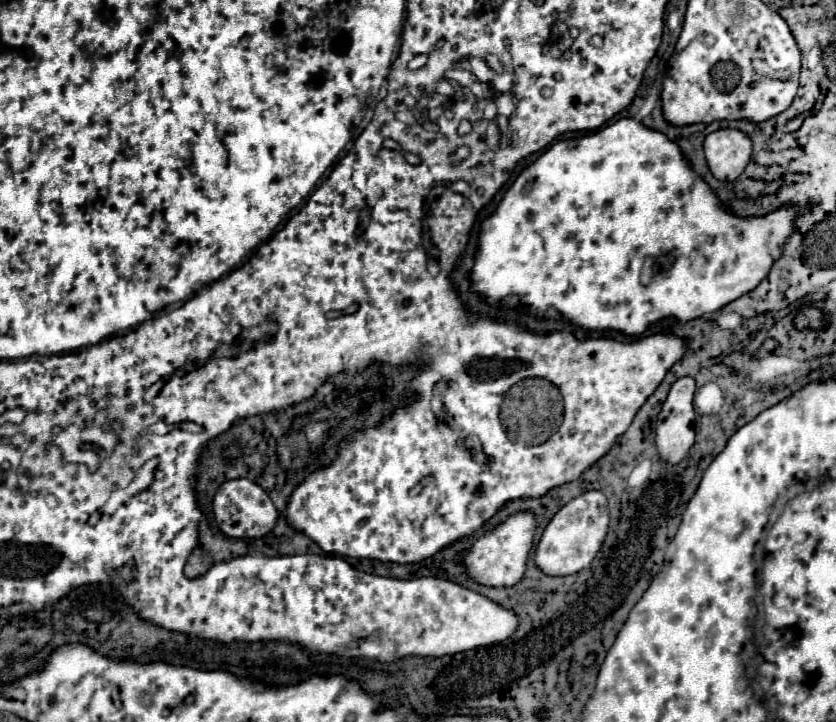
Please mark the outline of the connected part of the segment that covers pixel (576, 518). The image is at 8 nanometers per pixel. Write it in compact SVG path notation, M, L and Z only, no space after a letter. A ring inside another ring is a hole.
M588 490L580 496L576 496L574 500L570 500L568 504L564 504L554 514L554 518L546 526L546 530L536 546L534 562L548 576L576 574L576 572L591 565L594 556L598 554L602 542L606 538L607 532L608 502L606 502L606 496L598 490ZM558 532L564 532L564 534L558 534Z

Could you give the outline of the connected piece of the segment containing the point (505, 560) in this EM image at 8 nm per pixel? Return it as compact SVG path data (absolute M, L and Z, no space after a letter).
M520 512L510 516L506 522L498 524L494 532L486 532L482 538L478 538L472 550L460 562L464 562L468 574L484 586L514 586L516 582L520 582L524 574L532 538L534 538L534 516L530 512Z

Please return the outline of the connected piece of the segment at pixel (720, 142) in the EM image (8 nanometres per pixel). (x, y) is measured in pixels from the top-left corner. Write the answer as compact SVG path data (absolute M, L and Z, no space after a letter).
M722 128L706 136L704 154L710 172L718 180L736 180L752 156L752 140L732 128Z

